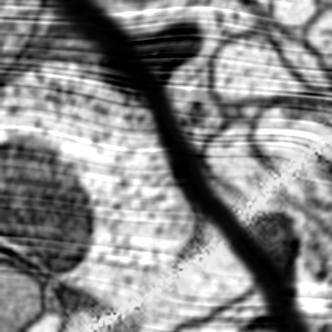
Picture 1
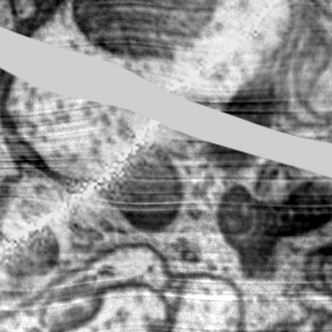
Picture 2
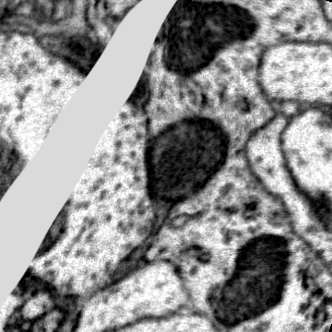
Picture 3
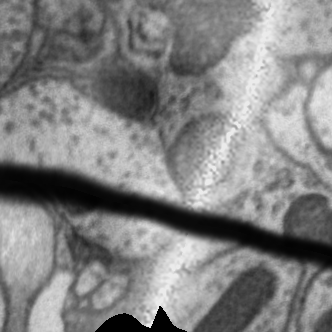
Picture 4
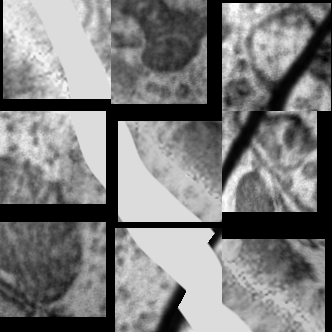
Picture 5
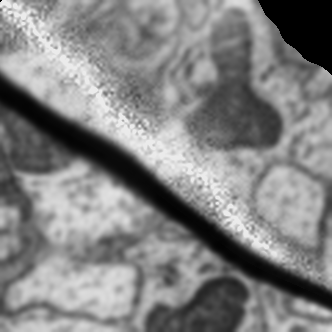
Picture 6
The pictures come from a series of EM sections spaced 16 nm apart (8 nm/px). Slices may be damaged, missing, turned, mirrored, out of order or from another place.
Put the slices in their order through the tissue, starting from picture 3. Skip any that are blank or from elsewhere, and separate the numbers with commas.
3, 6, 4, 1, 2, 5

